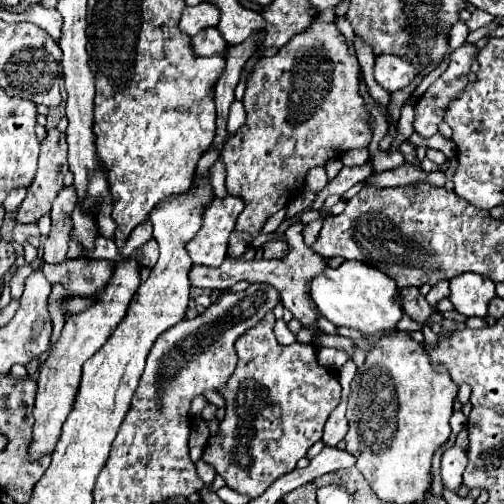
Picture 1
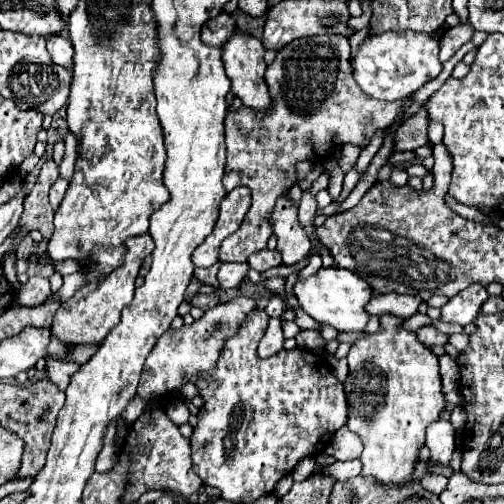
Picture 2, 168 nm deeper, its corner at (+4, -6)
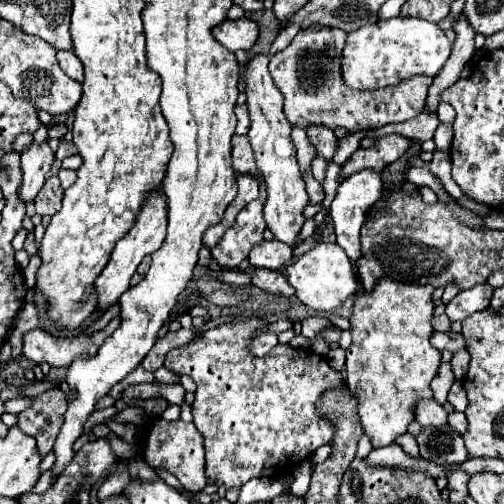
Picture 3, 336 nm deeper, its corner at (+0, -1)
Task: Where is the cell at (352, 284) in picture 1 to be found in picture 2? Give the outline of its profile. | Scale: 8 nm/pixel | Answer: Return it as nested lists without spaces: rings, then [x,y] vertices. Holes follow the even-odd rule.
[[[340,266],[320,268],[316,274],[302,278],[302,280],[296,280],[294,294],[298,298],[300,308],[308,316],[312,316],[316,322],[330,324],[336,330],[358,330],[358,332],[362,332],[366,322],[368,322],[368,314],[366,314],[364,306],[372,298],[370,286],[358,274],[348,272],[346,268],[340,268]]]

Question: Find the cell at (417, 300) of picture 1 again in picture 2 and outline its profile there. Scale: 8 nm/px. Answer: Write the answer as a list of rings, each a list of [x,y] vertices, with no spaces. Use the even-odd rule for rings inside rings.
[[[422,326],[420,330],[418,330],[418,340],[424,344],[424,346],[436,346],[436,344],[440,344],[440,346],[444,346],[446,342],[448,342],[448,336],[446,334],[442,334],[442,332],[438,332],[436,328],[432,328],[432,326]]]

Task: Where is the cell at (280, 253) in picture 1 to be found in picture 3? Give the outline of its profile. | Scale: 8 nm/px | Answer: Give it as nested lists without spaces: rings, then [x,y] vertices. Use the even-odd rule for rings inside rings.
[[[272,239],[272,241],[262,241],[260,245],[256,245],[250,255],[248,261],[254,267],[264,267],[264,269],[278,269],[282,267],[286,261],[290,261],[292,257],[292,247]]]

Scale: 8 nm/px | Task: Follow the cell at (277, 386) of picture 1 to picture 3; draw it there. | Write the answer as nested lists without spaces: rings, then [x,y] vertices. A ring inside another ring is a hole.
[[[248,317],[246,321],[218,325],[218,327],[214,327],[214,329],[208,329],[208,331],[200,333],[192,345],[180,347],[180,349],[172,349],[172,351],[166,355],[166,363],[164,363],[164,367],[168,367],[170,371],[174,371],[174,373],[178,373],[178,375],[188,375],[188,377],[192,377],[194,383],[198,385],[198,389],[196,389],[196,401],[194,401],[194,405],[192,405],[192,415],[194,415],[194,425],[198,427],[200,435],[204,437],[204,447],[206,447],[206,475],[208,475],[208,479],[212,479],[214,483],[220,483],[220,485],[224,485],[224,487],[228,487],[228,489],[230,489],[230,487],[240,489],[244,483],[248,483],[248,481],[254,479],[254,477],[284,477],[284,475],[288,475],[288,473],[294,471],[294,465],[298,465],[300,461],[308,459],[320,445],[330,443],[332,437],[334,437],[334,429],[336,429],[336,427],[334,427],[334,423],[332,423],[330,419],[326,419],[326,417],[318,411],[318,401],[322,399],[322,395],[324,395],[328,389],[344,389],[344,387],[346,387],[342,373],[334,371],[322,355],[318,355],[318,353],[314,353],[314,351],[310,351],[310,349],[292,349],[290,345],[278,345],[276,349],[272,349],[272,351],[270,351],[268,355],[264,355],[264,357],[252,355],[250,349],[248,349],[248,345],[250,345],[252,337],[254,337],[260,329],[266,329],[266,327],[268,327],[268,323],[266,323],[264,319],[260,319],[260,317]]]

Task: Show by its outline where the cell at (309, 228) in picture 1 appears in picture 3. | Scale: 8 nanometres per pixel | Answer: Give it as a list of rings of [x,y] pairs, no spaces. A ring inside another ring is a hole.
[[[316,157],[314,159],[314,165],[312,165],[312,175],[314,175],[314,179],[318,181],[318,183],[324,183],[324,177],[326,177],[326,167],[328,167],[328,161],[324,159],[324,157]]]

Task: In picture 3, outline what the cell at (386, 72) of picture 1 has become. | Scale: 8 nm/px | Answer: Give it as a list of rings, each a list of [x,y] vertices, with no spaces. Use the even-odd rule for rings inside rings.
[[[394,17],[378,21],[348,35],[342,59],[342,77],[346,85],[354,89],[394,87],[402,79],[414,75],[438,75],[450,57],[450,49],[452,43],[446,39],[444,31],[426,19]]]

